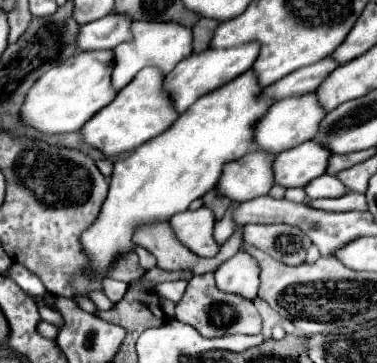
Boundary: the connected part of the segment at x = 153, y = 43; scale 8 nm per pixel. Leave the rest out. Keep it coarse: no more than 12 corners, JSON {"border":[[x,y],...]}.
{"border":[[137,20],[115,52],[113,86],[139,70],[169,74],[193,52],[191,28]]}

